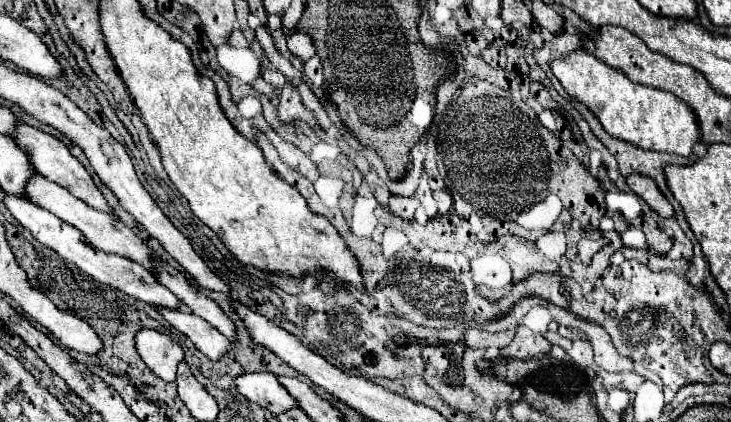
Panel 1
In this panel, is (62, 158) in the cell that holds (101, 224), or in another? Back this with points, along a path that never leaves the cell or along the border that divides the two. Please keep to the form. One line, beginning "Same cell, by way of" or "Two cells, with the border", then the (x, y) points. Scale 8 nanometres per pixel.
Two cells, with the border (35, 173), (46, 176), (46, 179), (66, 188), (74, 197), (81, 199), (86, 205), (98, 211), (106, 212), (108, 215), (116, 216)

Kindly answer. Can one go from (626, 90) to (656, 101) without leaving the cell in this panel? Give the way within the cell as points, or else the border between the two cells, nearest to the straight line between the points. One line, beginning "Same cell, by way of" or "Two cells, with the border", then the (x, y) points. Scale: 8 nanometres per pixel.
Same cell, by way of (627, 92)

